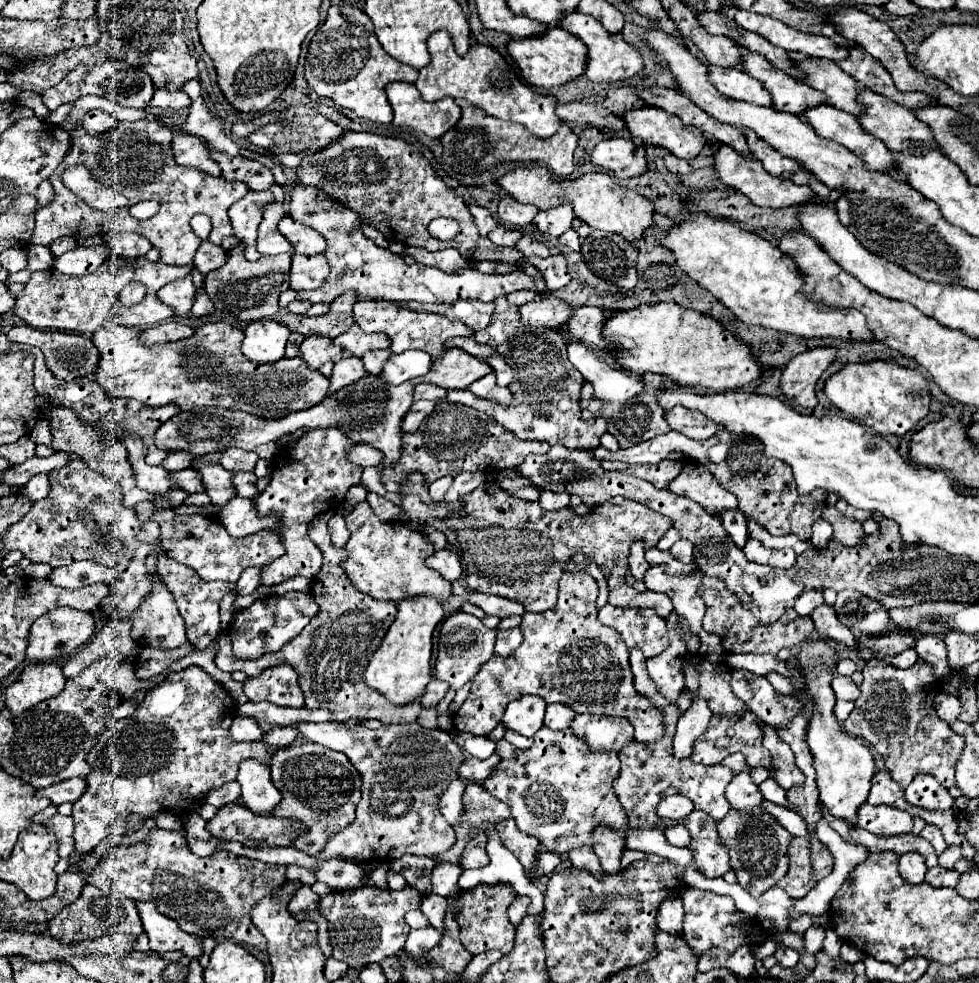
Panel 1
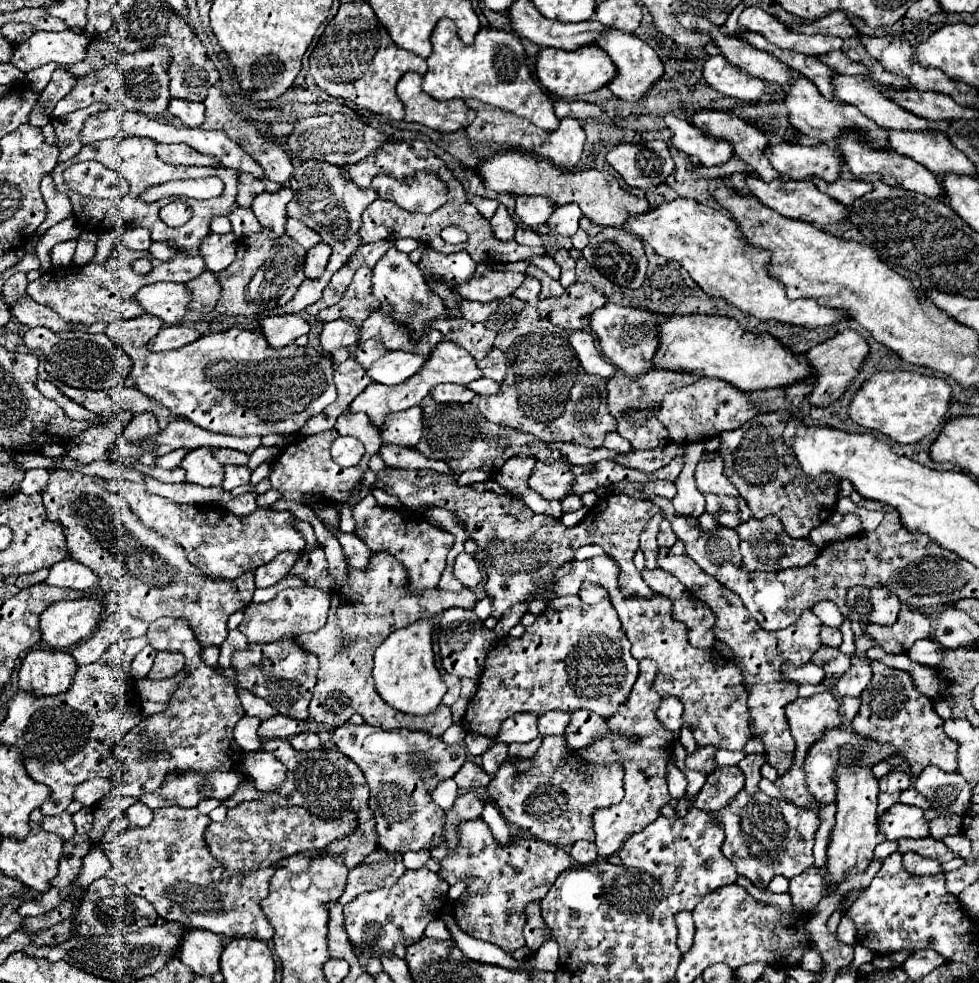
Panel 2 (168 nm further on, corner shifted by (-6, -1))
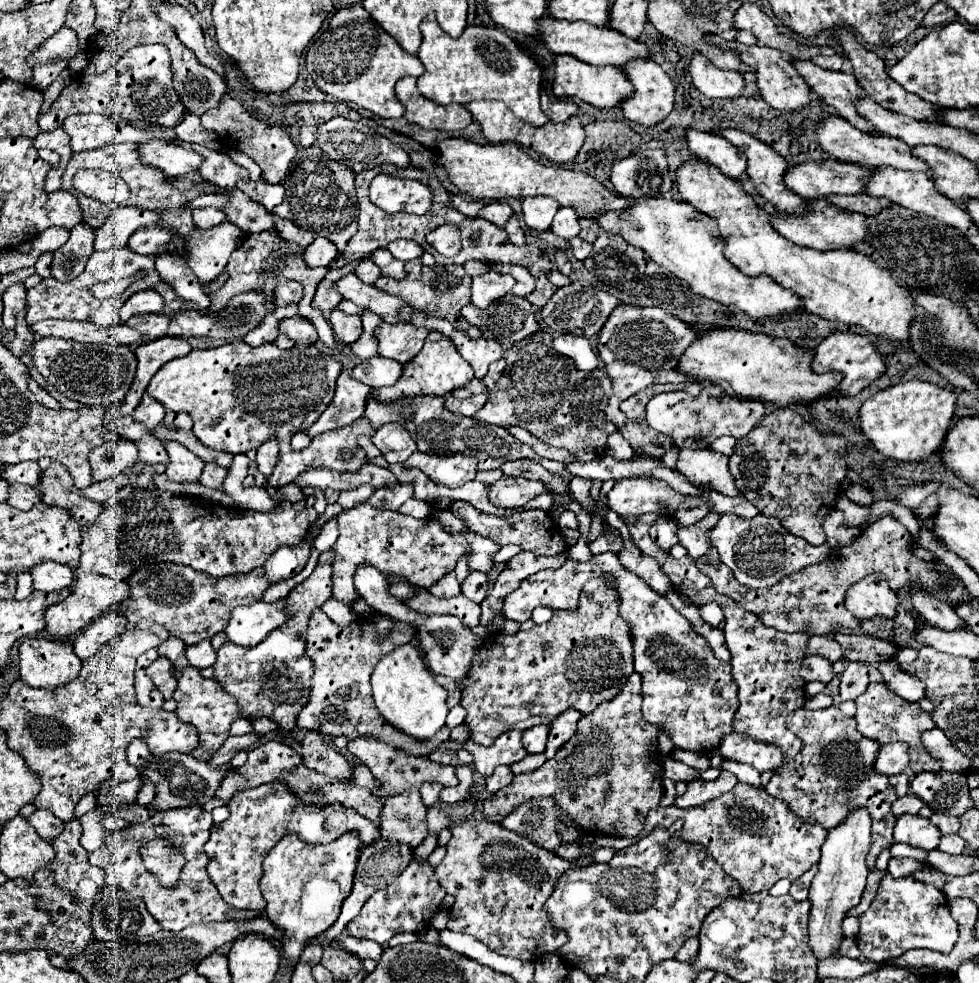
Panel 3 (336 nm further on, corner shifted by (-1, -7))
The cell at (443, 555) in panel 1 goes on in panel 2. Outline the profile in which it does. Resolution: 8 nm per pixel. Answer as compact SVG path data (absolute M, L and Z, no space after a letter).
M459 554L455 560L455 578L465 586L465 588L475 588L483 580L481 564L475 560L473 554Z

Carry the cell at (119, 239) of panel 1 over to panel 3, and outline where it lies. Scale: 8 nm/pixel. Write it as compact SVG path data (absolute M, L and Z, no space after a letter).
M152 224L152 226L144 226L138 228L130 240L128 240L128 248L132 252L144 254L144 256L156 256L162 254L166 250L166 244L170 242L170 232L166 232L164 228Z

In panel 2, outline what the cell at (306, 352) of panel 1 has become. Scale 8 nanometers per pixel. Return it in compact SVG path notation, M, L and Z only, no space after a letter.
M339 318L339 320L327 322L323 326L319 340L321 340L321 346L325 350L333 350L333 348L339 348L339 346L355 346L359 342L357 334L359 334L357 324Z

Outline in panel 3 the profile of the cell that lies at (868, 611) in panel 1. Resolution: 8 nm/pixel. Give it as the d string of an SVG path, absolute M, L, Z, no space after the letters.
M870 574L852 584L846 592L846 608L862 622L868 618L896 616L896 594L890 590L884 576Z

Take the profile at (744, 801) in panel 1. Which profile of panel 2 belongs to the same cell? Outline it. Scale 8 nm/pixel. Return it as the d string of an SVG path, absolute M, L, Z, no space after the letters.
M747 754L741 762L737 762L737 768L741 768L741 772L745 774L745 790L749 794L755 794L759 790L759 780L761 780L761 766L767 762L765 754Z

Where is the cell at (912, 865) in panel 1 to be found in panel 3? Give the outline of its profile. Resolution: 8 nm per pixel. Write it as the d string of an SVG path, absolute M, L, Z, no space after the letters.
M890 858L890 864L888 864L888 872L894 878L912 876L916 870L922 870L922 868L924 868L924 864L918 860L912 860L912 858Z

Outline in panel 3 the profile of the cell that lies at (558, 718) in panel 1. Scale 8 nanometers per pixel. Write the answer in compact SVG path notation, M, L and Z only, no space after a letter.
M540 724L540 726L530 728L530 730L526 730L522 734L524 736L524 748L526 748L526 752L530 752L530 754L544 752L544 744L548 740L548 730L550 730L550 726Z

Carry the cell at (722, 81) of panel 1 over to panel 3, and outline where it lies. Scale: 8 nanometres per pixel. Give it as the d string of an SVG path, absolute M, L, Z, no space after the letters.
M698 52L690 62L690 76L694 86L708 98L738 98L746 84L740 72L720 70Z

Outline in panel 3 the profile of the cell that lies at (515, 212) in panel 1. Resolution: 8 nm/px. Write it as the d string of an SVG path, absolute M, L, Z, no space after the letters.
M528 196L522 200L522 214L524 222L532 230L548 230L552 224L552 218L558 210L556 200L544 198L544 196Z

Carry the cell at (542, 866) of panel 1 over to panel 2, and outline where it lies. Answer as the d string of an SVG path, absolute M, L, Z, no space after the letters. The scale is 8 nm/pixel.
M481 818L461 822L461 826L457 826L457 834L459 846L439 862L439 876L445 882L457 884L471 880L453 904L457 926L471 938L491 942L507 954L523 948L525 906L541 900L549 892L557 876L571 866L571 856L559 846L523 836L513 836L509 844L499 846Z

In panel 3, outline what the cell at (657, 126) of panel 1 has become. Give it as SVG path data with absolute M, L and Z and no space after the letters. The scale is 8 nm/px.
M684 130L684 138L692 156L716 166L728 178L740 178L746 170L746 156L722 136L698 130Z

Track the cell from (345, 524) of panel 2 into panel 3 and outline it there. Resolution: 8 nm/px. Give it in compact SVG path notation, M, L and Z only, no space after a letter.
M332 548L322 552L314 572L298 584L288 594L288 612L292 612L290 620L276 628L266 640L258 646L244 648L232 642L226 642L218 650L218 660L214 664L214 678L222 684L222 688L232 694L240 706L244 718L268 716L282 730L290 732L296 728L296 718L310 696L310 682L314 674L314 662L306 656L306 624L310 614L316 608L322 608L324 602L332 598Z

